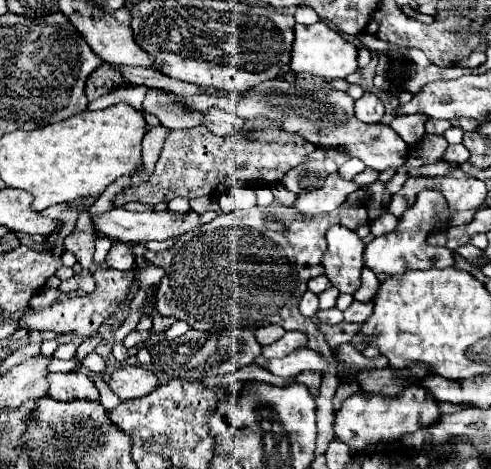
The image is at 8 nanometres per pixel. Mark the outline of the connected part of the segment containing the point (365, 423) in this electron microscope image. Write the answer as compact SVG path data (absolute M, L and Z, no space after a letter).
M405 387L401 393L383 399L383 397L363 397L353 395L343 403L339 411L335 411L335 441L343 441L353 451L363 449L371 443L383 443L403 437L405 433L413 433L417 429L429 427L441 413L437 411L435 401L421 387Z

